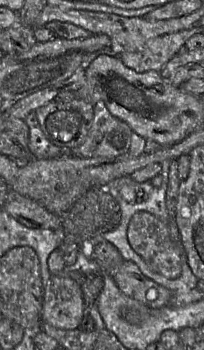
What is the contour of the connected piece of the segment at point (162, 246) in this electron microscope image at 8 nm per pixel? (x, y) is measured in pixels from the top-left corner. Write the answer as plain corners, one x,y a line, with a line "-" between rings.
136,212
128,224
127,239
131,248
145,260
154,272
168,279
175,279
180,276
182,261
187,260
187,256
181,240
176,242
171,239
168,224
149,212

